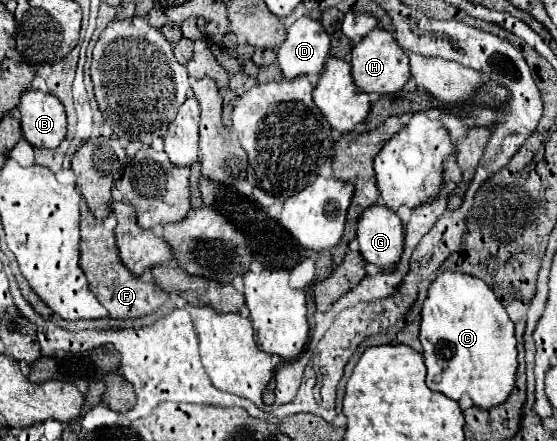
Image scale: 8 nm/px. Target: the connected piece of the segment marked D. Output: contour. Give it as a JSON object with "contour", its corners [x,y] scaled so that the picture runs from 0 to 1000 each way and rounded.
{"contour":[[[542,36],[517,63],[513,91],[499,109],[499,150],[517,181],[539,168],[567,172],[589,127],[592,82],[571,45]]]}

